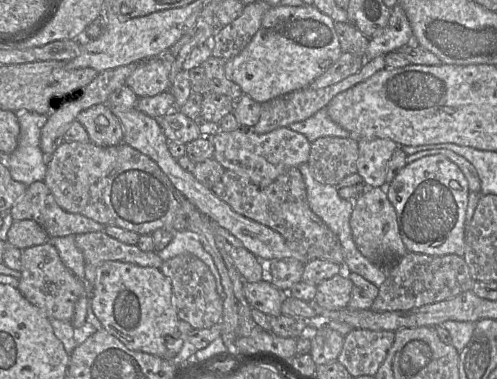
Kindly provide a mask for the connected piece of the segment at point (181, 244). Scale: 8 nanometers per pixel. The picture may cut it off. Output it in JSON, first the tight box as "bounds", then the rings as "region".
{"bounds":[157,229,225,298],"region":[[[185,229],[174,233],[171,242],[161,251],[157,252],[163,261],[173,258],[179,254],[189,253],[201,259],[210,269],[216,281],[218,294],[225,298],[224,288],[221,283],[219,271],[213,261],[212,256],[204,249],[198,236]]]}

